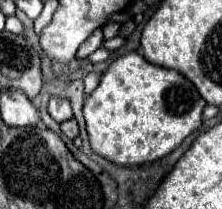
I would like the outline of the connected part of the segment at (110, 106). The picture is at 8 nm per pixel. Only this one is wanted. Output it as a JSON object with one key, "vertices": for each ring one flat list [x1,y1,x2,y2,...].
{"vertices":[[130,51,116,57,100,85,84,101,84,119,92,151,116,165,142,165,172,153,202,125,206,101,178,71,146,61]]}

